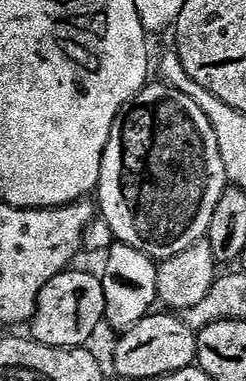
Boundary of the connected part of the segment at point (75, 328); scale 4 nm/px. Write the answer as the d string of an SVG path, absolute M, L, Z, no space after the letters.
M66 270L55 274L39 294L35 314L27 328L31 338L52 348L84 348L105 320L105 295L100 275L93 272Z

